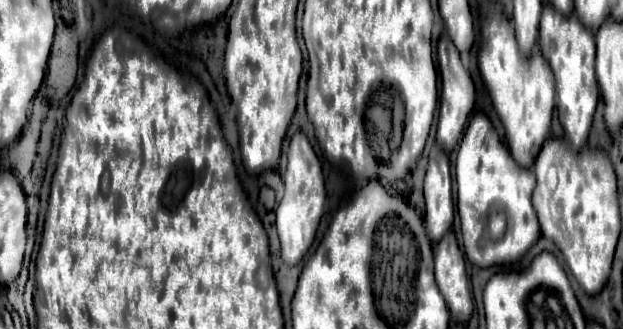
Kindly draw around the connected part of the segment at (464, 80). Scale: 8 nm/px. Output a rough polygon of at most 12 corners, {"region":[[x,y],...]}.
{"region":[[444,33],[436,141],[454,149],[474,107],[474,83]]}

